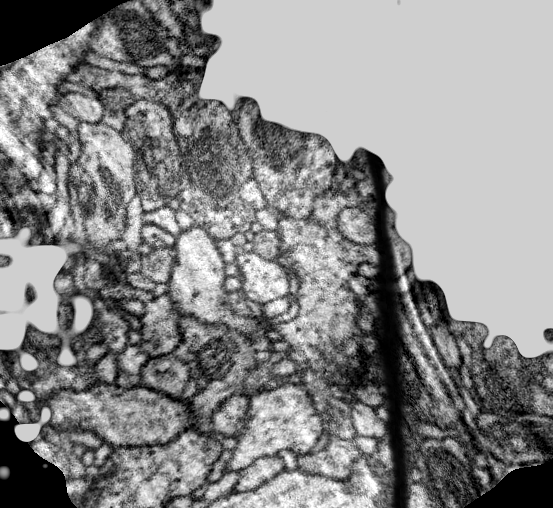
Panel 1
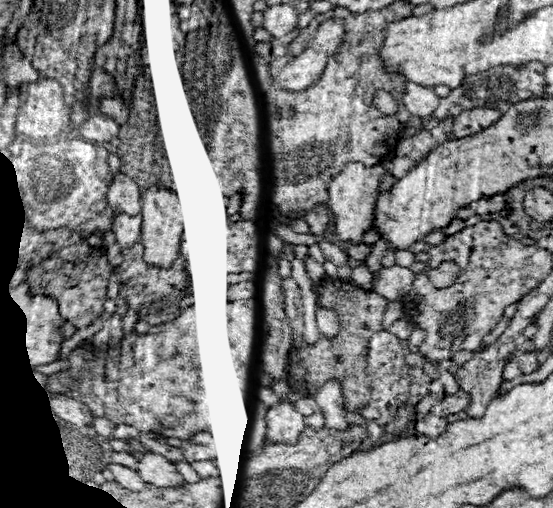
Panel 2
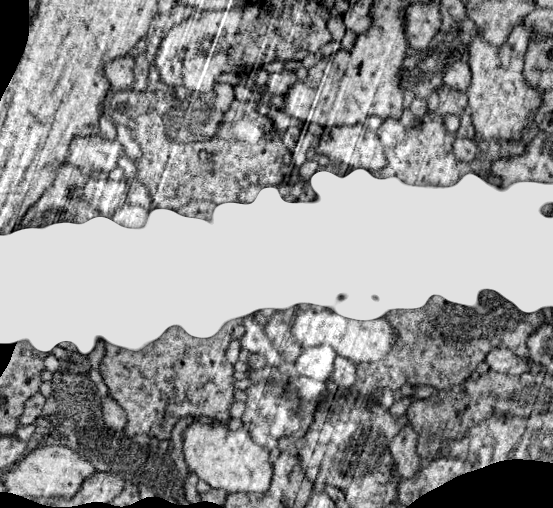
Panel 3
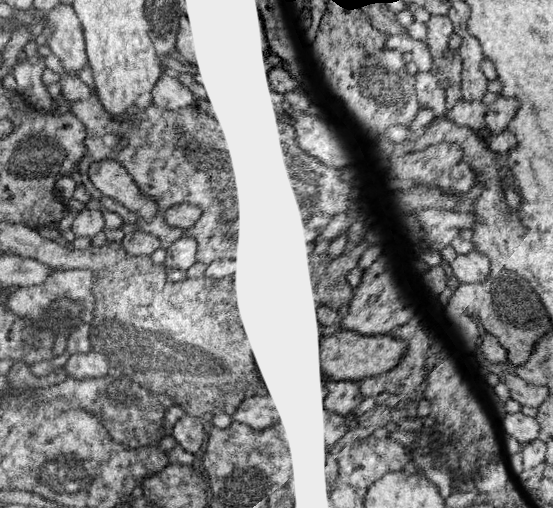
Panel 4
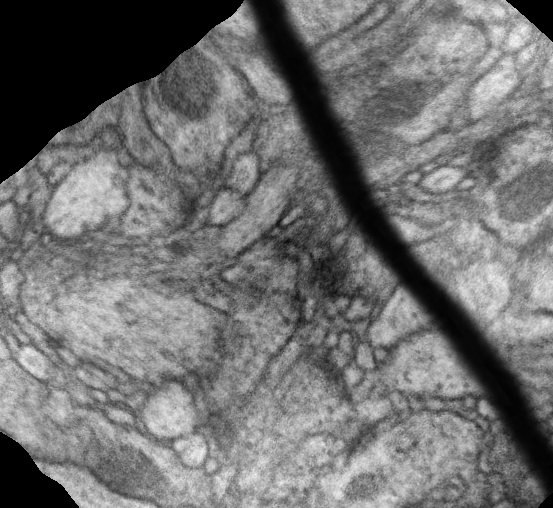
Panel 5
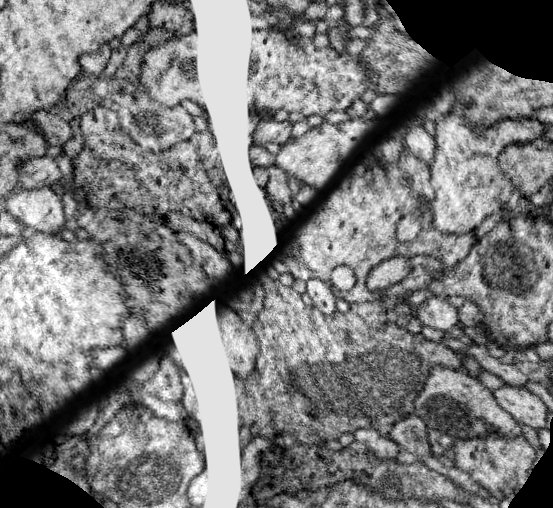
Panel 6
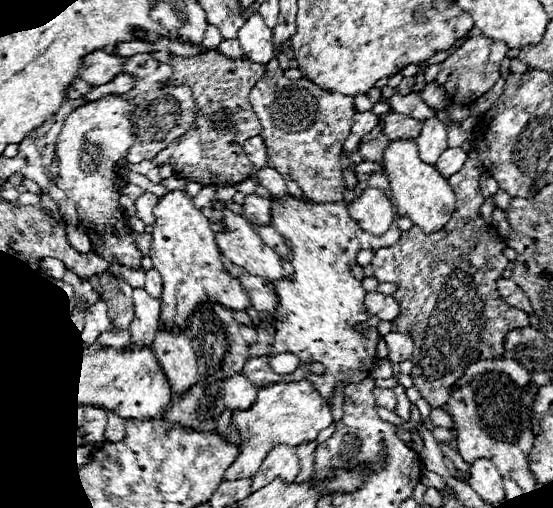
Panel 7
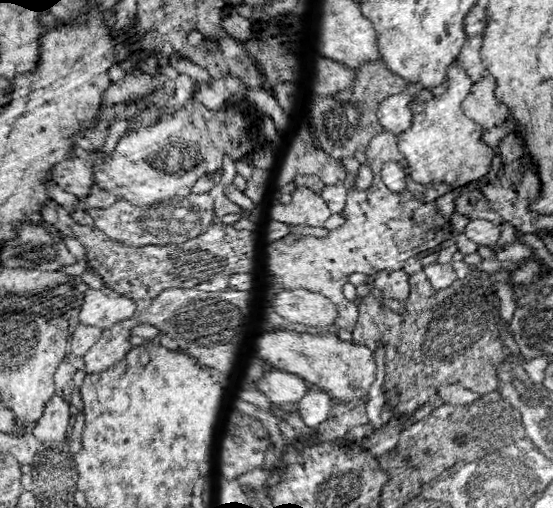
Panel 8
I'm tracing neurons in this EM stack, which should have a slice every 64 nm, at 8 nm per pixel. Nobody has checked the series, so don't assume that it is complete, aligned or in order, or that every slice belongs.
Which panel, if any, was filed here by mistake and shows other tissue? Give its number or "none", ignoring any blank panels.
none

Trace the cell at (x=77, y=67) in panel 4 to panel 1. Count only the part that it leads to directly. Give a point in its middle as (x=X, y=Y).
(x=262, y=471)

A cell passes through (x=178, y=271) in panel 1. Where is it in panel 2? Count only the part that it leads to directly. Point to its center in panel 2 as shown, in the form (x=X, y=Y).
(x=532, y=136)

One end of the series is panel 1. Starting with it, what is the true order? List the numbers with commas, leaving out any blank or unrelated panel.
1, 8, 7, 3, 6, 5, 2, 4

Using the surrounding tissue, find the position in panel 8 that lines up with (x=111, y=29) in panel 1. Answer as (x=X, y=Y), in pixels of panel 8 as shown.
(x=10, y=238)

